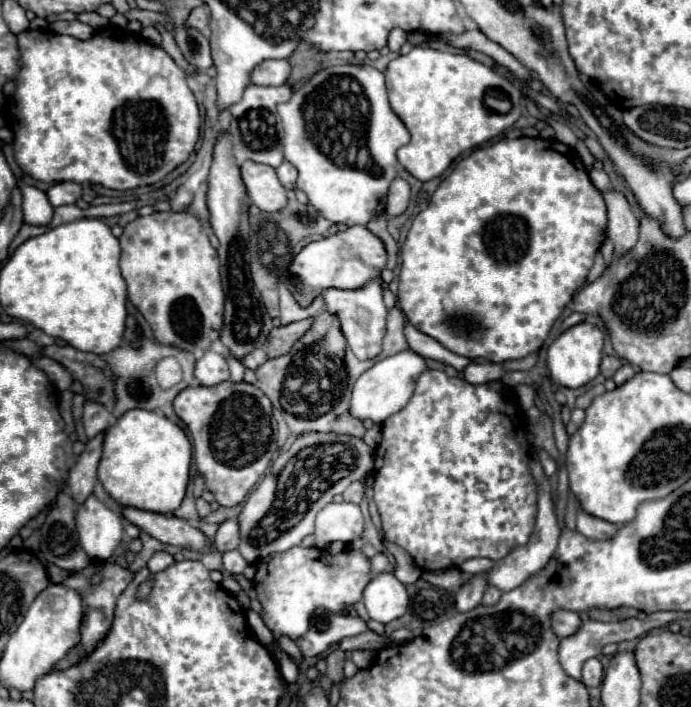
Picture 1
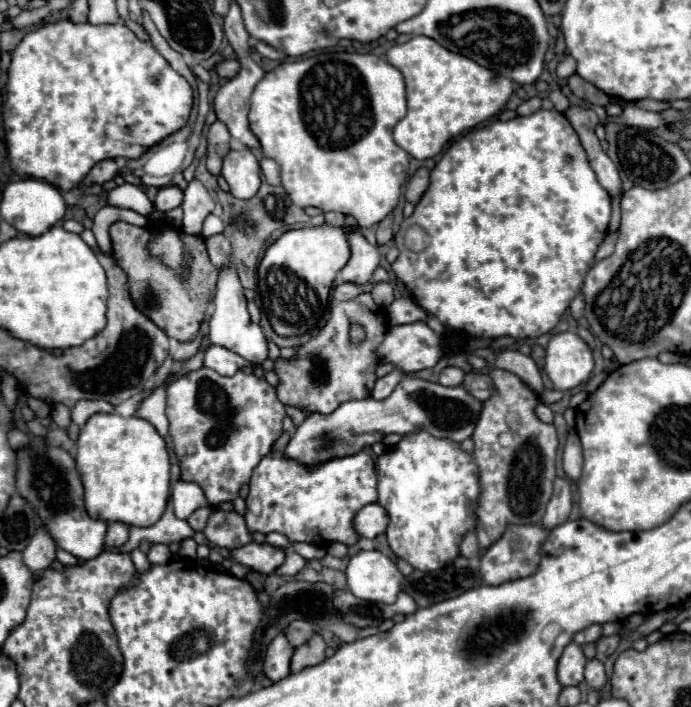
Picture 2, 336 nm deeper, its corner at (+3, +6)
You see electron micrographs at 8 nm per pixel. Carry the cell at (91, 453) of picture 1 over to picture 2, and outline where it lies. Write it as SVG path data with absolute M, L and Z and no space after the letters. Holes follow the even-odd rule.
M44 525L38 527L38 531L30 539L22 555L24 555L24 563L28 563L28 567L34 571L36 577L40 575L40 571L50 567L50 563L56 557L56 541Z

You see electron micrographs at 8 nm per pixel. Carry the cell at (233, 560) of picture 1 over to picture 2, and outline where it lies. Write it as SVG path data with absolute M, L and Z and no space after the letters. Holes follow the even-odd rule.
M214 509L206 523L204 535L210 539L210 543L218 547L226 547L226 549L242 547L252 541L252 535L244 525L242 515L238 515L236 511Z

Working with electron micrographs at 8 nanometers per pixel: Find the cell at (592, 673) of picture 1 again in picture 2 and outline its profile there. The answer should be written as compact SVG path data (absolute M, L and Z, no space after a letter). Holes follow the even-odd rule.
M590 659L584 667L584 677L586 677L586 683L594 689L602 689L604 681L606 681L606 675L604 675L604 665L602 661L598 659Z

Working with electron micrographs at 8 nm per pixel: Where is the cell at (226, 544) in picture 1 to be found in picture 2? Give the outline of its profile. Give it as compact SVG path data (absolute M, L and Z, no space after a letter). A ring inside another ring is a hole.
M282 433L272 453L266 455L252 473L244 513L248 531L262 535L278 531L290 541L314 545L326 545L332 541L354 545L358 535L352 531L352 515L360 507L376 503L374 459L366 451L360 451L344 459L332 459L332 463L324 463L324 467L306 469L282 457L288 439L290 435Z

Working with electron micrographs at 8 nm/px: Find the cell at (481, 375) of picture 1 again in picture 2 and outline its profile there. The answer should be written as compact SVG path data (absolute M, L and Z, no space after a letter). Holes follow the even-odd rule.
M446 367L440 375L440 385L446 385L446 387L462 385L462 381L464 381L464 371L458 367Z

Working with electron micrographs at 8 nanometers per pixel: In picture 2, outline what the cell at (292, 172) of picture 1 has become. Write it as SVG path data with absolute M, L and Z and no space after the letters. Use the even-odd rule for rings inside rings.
M264 157L264 159L260 161L260 167L262 167L262 173L264 173L266 183L270 183L270 185L280 185L280 165L278 165L274 159Z

